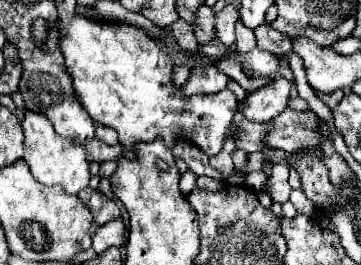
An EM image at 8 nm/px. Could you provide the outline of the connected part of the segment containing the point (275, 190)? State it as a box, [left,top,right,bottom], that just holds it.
[269,161,291,204]

